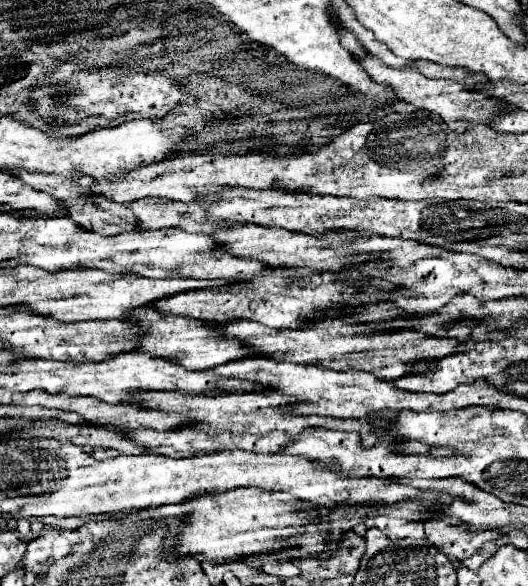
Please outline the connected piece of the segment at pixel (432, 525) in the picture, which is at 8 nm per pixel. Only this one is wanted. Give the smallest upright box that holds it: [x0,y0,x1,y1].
[424,519,502,561]

